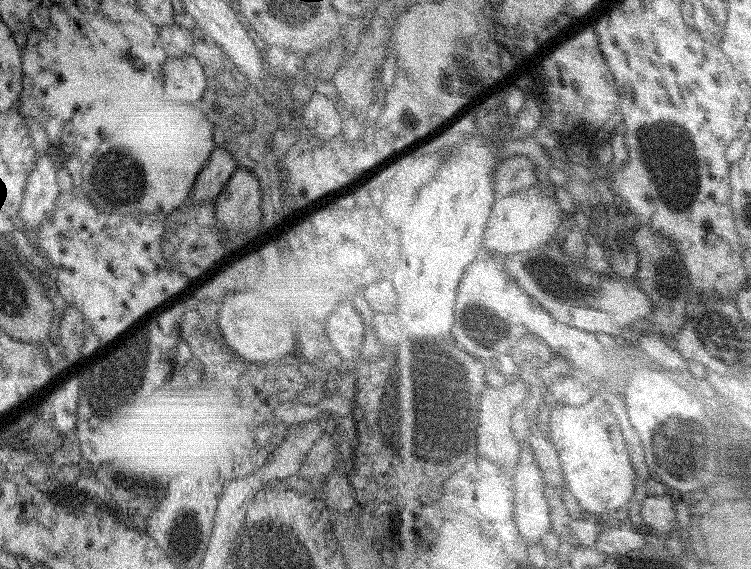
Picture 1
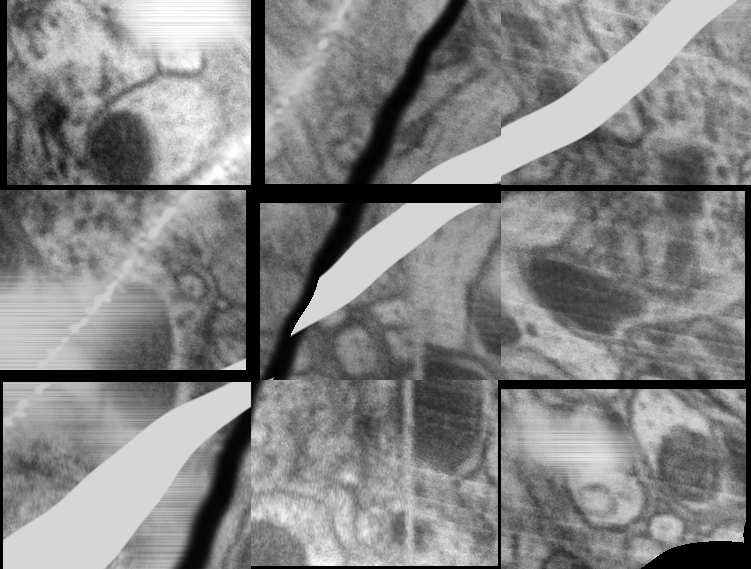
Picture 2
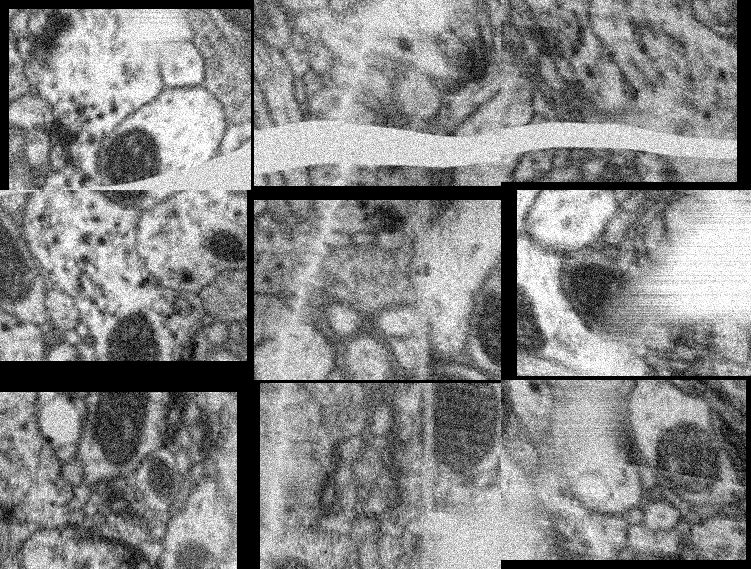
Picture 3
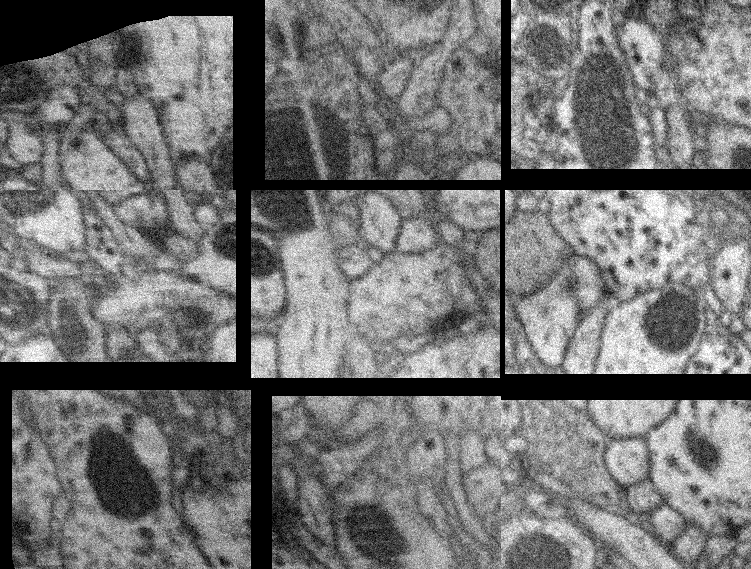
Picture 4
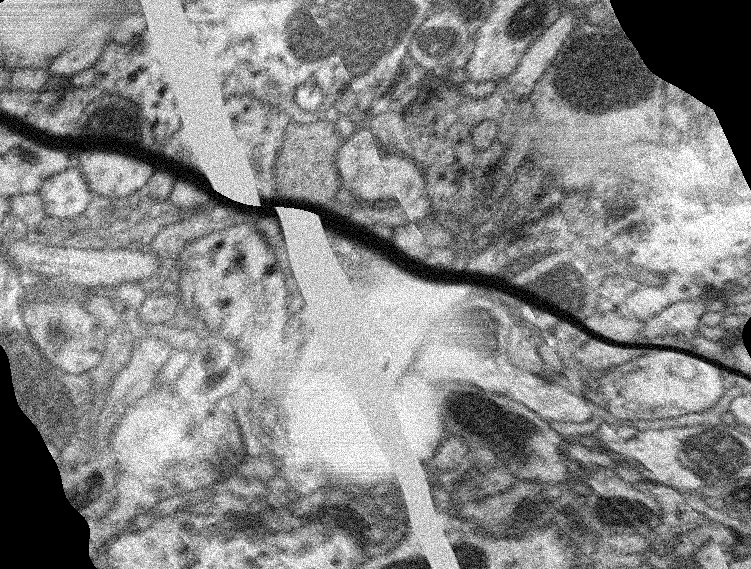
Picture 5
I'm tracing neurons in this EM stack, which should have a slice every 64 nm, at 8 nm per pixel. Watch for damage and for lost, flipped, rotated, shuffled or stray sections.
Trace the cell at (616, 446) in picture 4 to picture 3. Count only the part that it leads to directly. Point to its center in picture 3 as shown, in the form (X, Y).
(182, 66)

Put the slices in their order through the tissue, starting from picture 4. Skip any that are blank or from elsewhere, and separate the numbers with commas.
4, 1, 5, 2, 3

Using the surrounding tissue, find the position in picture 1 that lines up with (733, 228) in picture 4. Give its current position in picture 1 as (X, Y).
(27, 252)

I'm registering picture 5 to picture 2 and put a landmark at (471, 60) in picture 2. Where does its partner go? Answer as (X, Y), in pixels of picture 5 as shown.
(250, 457)

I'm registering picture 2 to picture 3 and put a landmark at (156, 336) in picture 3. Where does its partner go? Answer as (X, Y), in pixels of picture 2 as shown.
(167, 317)

